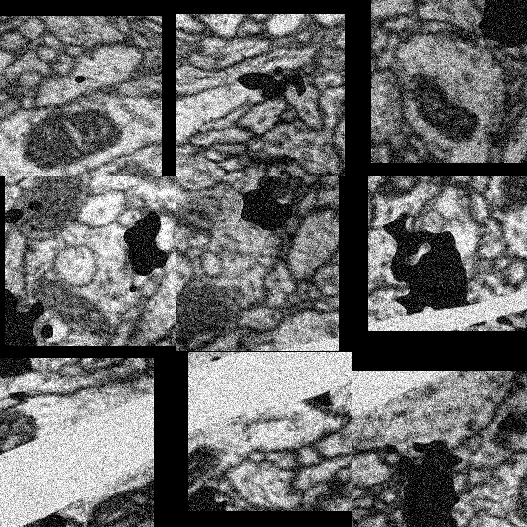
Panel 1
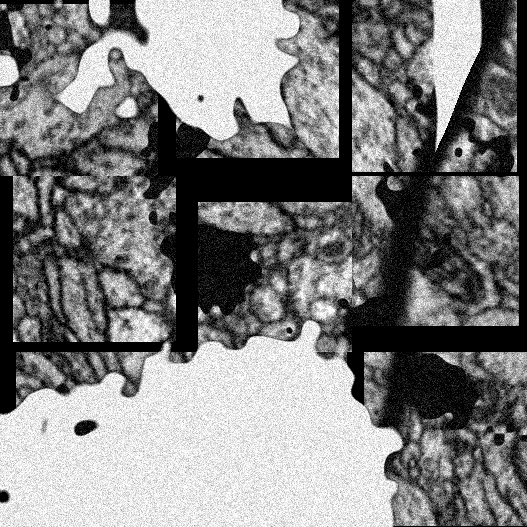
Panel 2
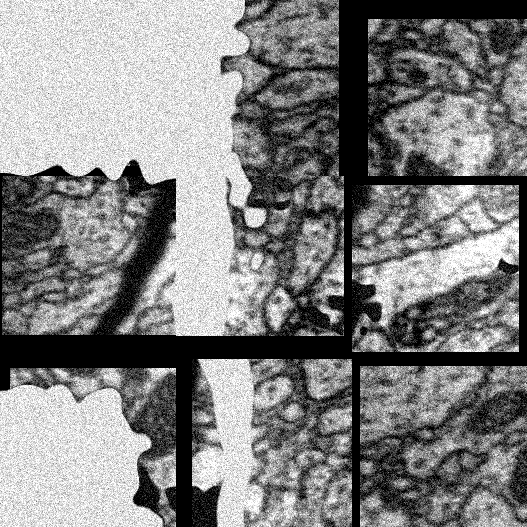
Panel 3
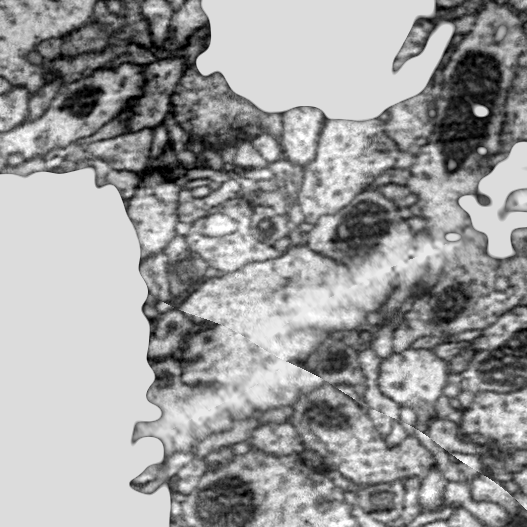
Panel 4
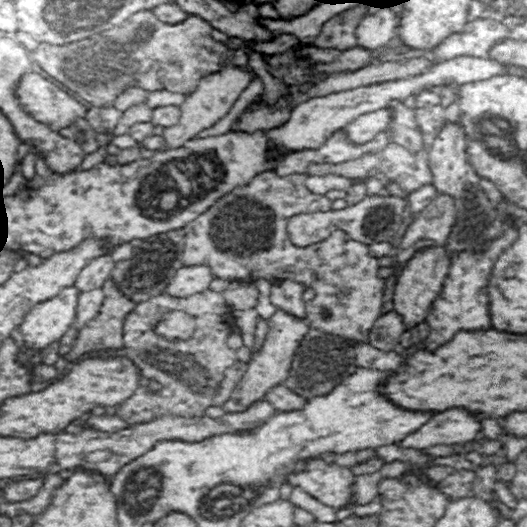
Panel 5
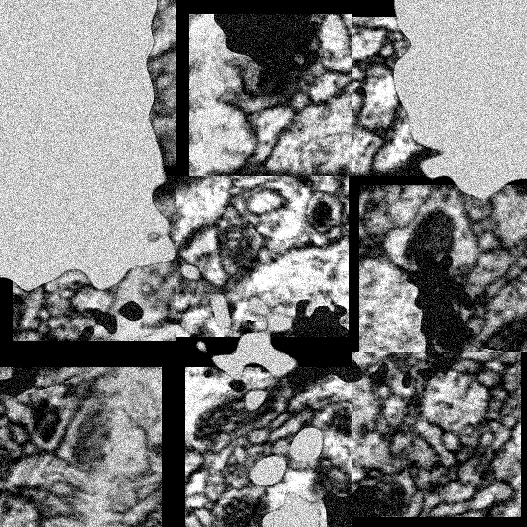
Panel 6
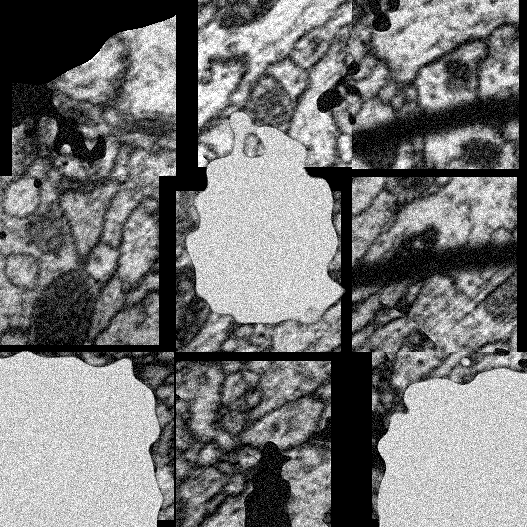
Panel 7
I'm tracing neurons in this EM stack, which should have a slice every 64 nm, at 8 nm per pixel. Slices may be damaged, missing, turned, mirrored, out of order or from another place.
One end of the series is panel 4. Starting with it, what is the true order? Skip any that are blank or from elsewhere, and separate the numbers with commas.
4, 6, 2, 7, 3, 1, 5

